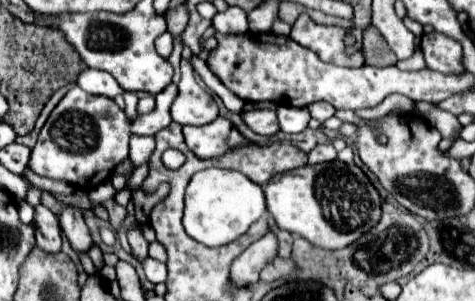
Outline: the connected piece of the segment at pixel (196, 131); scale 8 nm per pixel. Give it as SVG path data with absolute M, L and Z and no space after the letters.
M216 118L204 126L184 126L184 138L188 148L198 158L212 158L220 156L232 146L240 146L248 142L226 118Z

